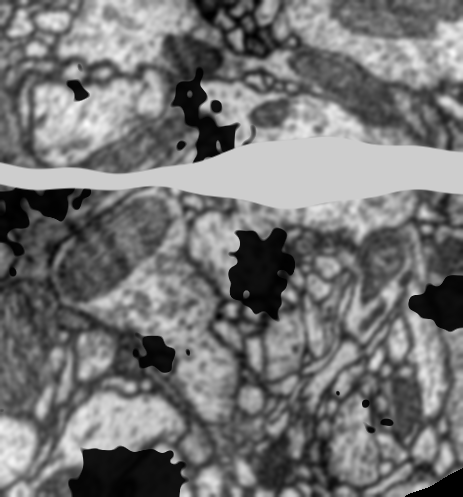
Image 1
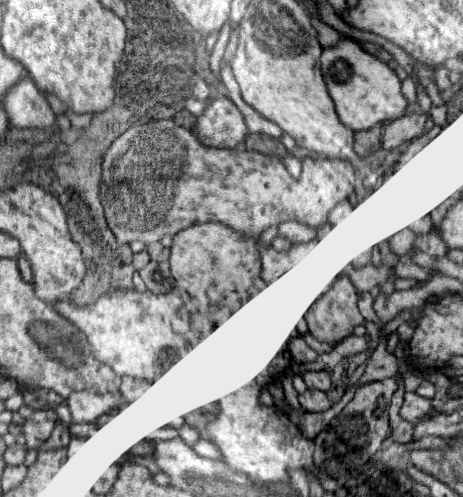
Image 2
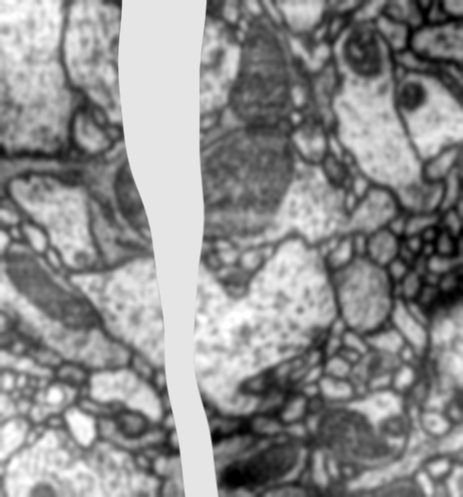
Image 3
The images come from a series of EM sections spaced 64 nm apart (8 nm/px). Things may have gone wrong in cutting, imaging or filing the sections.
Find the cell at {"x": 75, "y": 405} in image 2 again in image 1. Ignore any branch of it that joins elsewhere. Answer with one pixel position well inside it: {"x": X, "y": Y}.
{"x": 237, "y": 40}

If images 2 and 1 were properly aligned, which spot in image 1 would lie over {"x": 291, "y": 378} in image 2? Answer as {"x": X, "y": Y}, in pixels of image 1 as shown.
{"x": 300, "y": 265}

